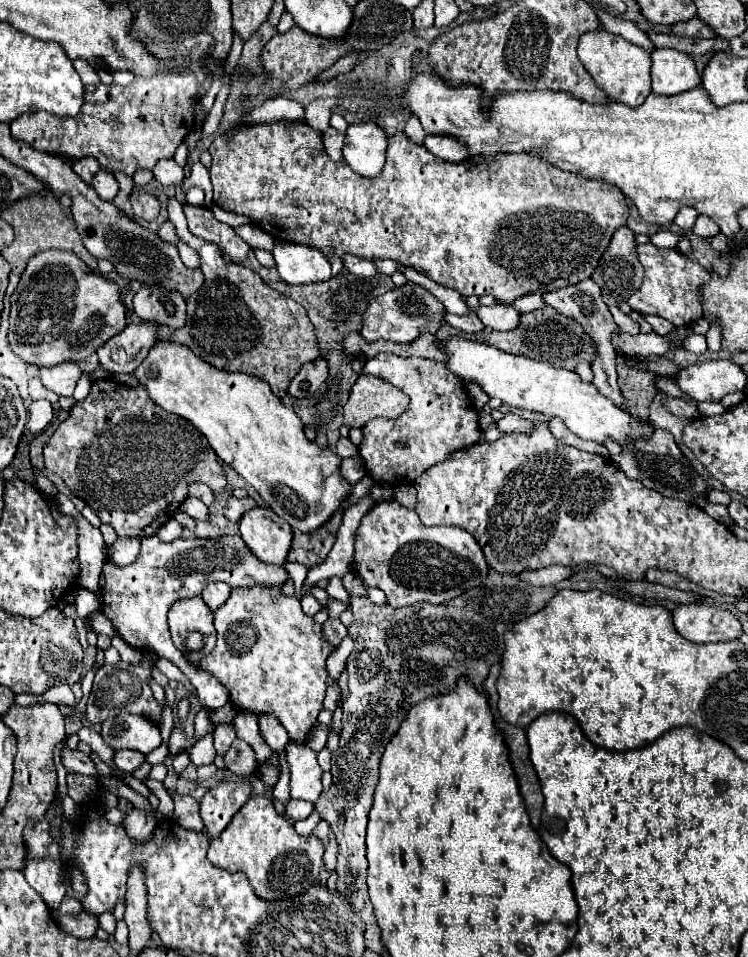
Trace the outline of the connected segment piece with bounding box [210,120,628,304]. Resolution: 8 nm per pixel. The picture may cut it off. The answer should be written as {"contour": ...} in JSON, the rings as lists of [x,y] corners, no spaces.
{"contour":[[[270,122],[270,124],[252,124],[252,126],[236,126],[232,134],[218,134],[210,146],[212,154],[212,166],[210,166],[210,180],[214,188],[214,204],[222,206],[228,212],[238,212],[248,216],[254,224],[258,224],[264,232],[268,232],[276,240],[286,240],[286,242],[296,242],[296,244],[306,244],[320,248],[326,256],[330,254],[330,248],[342,258],[344,254],[354,254],[360,258],[390,258],[400,262],[402,266],[414,268],[434,282],[454,288],[462,292],[462,296],[486,296],[492,294],[496,302],[512,304],[516,298],[526,296],[526,294],[544,294],[552,292],[558,288],[566,288],[570,284],[582,282],[592,276],[592,272],[598,268],[598,262],[602,254],[606,252],[612,234],[626,224],[628,220],[628,202],[626,196],[618,190],[612,188],[610,184],[604,184],[600,180],[582,180],[580,176],[570,176],[564,172],[558,172],[558,168],[550,168],[548,164],[542,164],[542,160],[532,160],[532,156],[472,156],[464,160],[462,164],[448,164],[444,160],[438,160],[432,156],[424,146],[414,144],[406,140],[404,132],[396,132],[394,136],[388,138],[388,152],[386,152],[386,164],[382,172],[376,178],[364,178],[358,176],[356,172],[350,170],[346,162],[334,164],[324,148],[322,148],[322,134],[312,130],[306,122],[302,124],[290,124],[290,122]]]}

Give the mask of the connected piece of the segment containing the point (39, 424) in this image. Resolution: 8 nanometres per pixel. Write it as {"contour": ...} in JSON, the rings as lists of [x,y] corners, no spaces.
{"contour":[[[32,402],[30,404],[30,418],[28,418],[28,428],[32,432],[40,432],[42,428],[46,428],[52,420],[52,404],[50,402]]]}

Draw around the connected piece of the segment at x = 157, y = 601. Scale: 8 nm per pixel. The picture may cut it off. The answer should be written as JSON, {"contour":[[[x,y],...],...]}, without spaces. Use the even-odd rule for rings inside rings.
{"contour":[[[148,536],[146,540],[142,540],[142,550],[140,556],[136,558],[136,562],[128,564],[128,566],[118,566],[112,564],[110,560],[104,564],[102,568],[102,590],[104,590],[104,608],[102,614],[112,622],[112,626],[116,628],[118,636],[124,638],[124,642],[136,650],[140,650],[142,654],[156,654],[158,658],[166,658],[172,664],[176,664],[180,668],[180,672],[190,680],[190,684],[194,686],[196,698],[198,702],[208,708],[208,710],[218,710],[226,704],[228,700],[228,692],[226,686],[220,684],[220,680],[216,680],[216,676],[212,676],[210,672],[192,666],[186,656],[182,656],[182,652],[178,652],[178,648],[174,646],[172,638],[170,638],[170,630],[168,630],[168,610],[170,606],[180,600],[180,598],[190,598],[190,596],[200,596],[200,592],[206,586],[206,580],[210,582],[226,582],[228,586],[236,588],[236,586],[252,586],[252,584],[266,584],[266,586],[282,586],[288,580],[288,574],[282,566],[274,568],[270,564],[260,564],[256,560],[256,556],[246,548],[244,540],[240,536],[222,536],[222,538],[194,538],[194,540],[174,540],[172,544],[164,544],[158,540],[158,536]]]}

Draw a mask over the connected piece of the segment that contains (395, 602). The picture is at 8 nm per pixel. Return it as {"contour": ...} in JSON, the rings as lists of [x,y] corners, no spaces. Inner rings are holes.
{"contour":[[[384,500],[374,504],[368,514],[362,518],[356,540],[354,540],[354,572],[366,582],[366,586],[380,588],[386,594],[386,604],[392,608],[412,606],[418,602],[444,604],[470,588],[476,588],[484,582],[488,574],[488,564],[484,554],[468,532],[456,526],[424,526],[414,510],[408,510],[398,500]]]}

